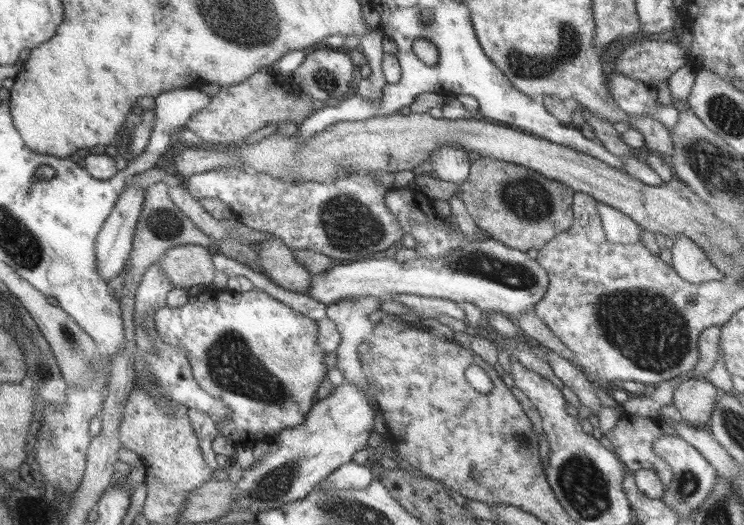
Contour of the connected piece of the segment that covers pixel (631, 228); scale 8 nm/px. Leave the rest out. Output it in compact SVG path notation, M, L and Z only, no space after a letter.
M602 202L595 203L595 206L602 216L606 238L620 244L632 244L641 240L641 226L630 217Z

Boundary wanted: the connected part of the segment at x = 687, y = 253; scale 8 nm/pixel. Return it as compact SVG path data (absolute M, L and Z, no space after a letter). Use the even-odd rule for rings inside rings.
M675 236L672 253L672 267L684 279L692 283L708 282L710 280L728 280L720 270L708 260L698 244L685 236Z

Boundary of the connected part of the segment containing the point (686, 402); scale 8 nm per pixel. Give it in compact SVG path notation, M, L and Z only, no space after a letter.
M686 379L673 390L672 404L680 411L683 420L689 425L695 427L705 426L706 422L711 419L714 414L715 406L722 394L722 390L712 385L708 380L704 379Z

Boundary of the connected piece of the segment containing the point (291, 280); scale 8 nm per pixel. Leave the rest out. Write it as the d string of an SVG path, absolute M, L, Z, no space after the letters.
M272 234L262 244L258 256L266 276L290 292L308 295L313 274L296 262L292 249Z

